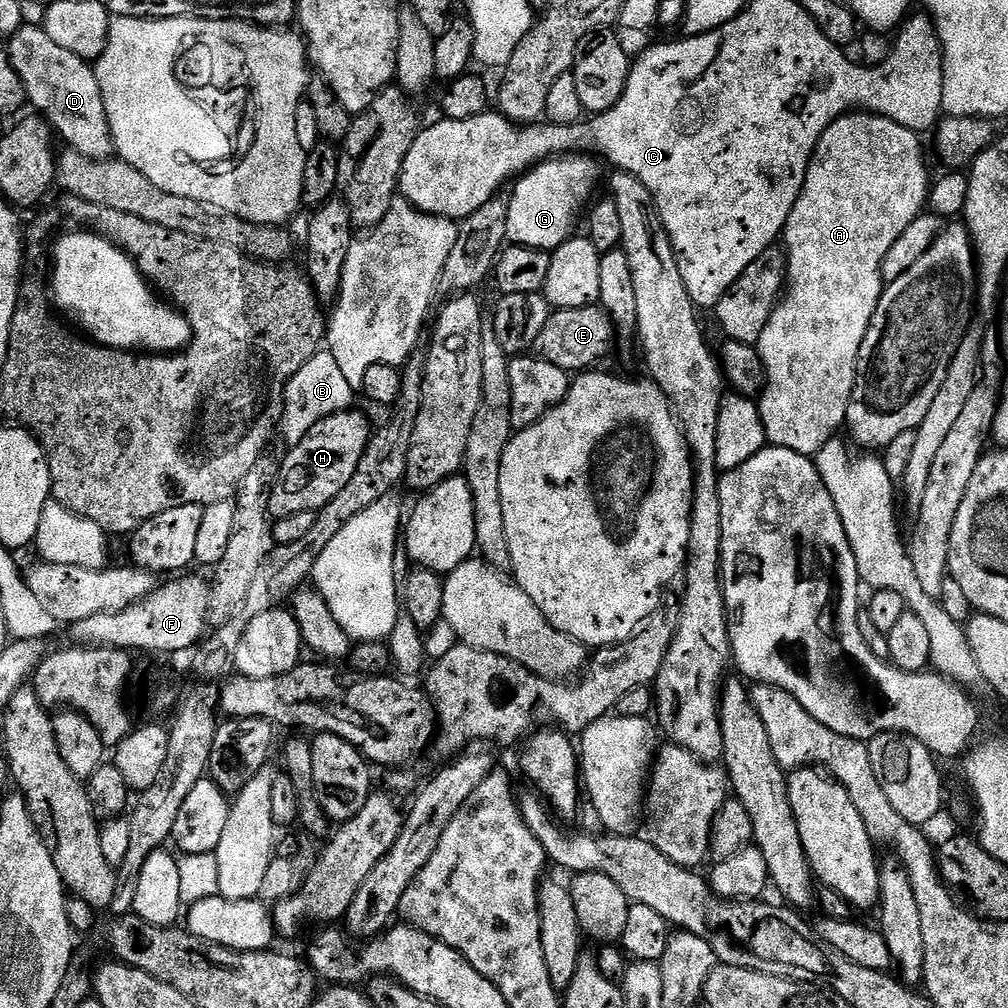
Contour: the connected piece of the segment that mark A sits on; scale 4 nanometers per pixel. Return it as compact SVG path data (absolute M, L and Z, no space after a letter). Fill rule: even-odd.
M856 110L846 116L838 117L832 125L820 135L819 142L812 155L810 166L806 170L806 178L798 198L788 215L788 221L784 223L782 233L782 247L786 253L788 262L788 275L784 295L780 297L774 314L770 314L770 322L766 322L766 330L760 335L760 357L764 363L764 391L758 397L758 407L764 435L769 445L794 450L803 456L815 457L817 452L826 446L828 440L837 435L836 432L845 427L844 419L850 402L850 394L854 390L856 381L856 367L858 366L858 354L862 350L862 342L866 338L866 330L874 318L874 310L878 306L881 294L884 293L886 281L880 275L880 267L886 258L886 250L898 242L898 234L914 222L925 211L928 203L928 189L930 187L930 175L924 165L924 152L920 149L921 137L911 132L906 126L898 126L898 122L888 120L884 116L874 116L867 110Z

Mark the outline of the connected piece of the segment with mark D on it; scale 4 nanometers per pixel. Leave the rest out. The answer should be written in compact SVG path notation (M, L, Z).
M43 27L19 28L7 44L8 61L22 80L27 103L33 104L33 109L51 124L53 133L59 139L61 136L73 152L95 160L109 159L114 152L112 135L95 67L78 58L78 54L57 46Z

